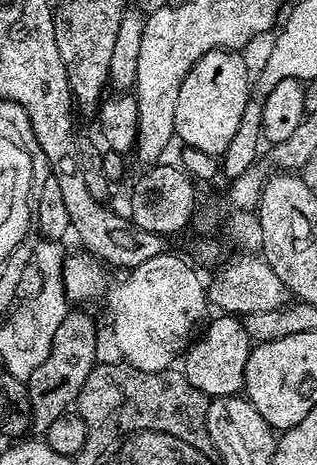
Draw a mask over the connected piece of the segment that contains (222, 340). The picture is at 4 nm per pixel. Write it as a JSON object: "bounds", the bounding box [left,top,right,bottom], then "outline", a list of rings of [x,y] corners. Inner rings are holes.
{"bounds":[184,316,252,399],"outline":[[[218,316],[218,319],[208,326],[201,331],[202,339],[198,338],[185,351],[184,373],[188,384],[192,384],[192,388],[200,388],[200,392],[204,392],[211,399],[237,395],[243,389],[244,368],[248,364],[252,339],[243,323],[234,316]]]}

